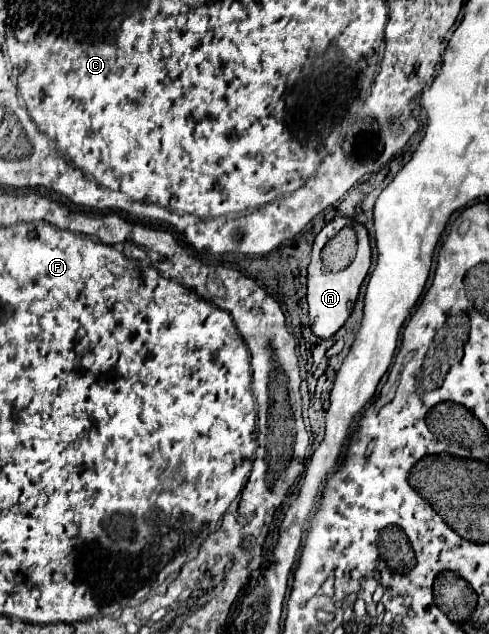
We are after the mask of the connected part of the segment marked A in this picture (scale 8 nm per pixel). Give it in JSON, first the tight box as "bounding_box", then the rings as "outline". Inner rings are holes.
{"bounding_box":[306,220,370,340],"outline":[[[334,220],[332,222],[336,232],[340,232],[344,226],[352,224],[352,230],[356,232],[356,238],[358,238],[358,252],[356,252],[356,258],[354,262],[346,268],[346,270],[340,270],[340,272],[328,272],[324,274],[324,278],[310,278],[310,268],[308,268],[308,292],[306,292],[306,300],[308,300],[308,310],[310,310],[310,328],[312,332],[320,338],[320,340],[328,340],[332,338],[340,328],[342,324],[348,320],[350,312],[352,312],[352,306],[358,298],[358,292],[360,292],[360,286],[368,274],[368,268],[370,268],[370,240],[368,240],[368,232],[362,224],[356,224],[356,222],[348,222],[348,220]]]}

